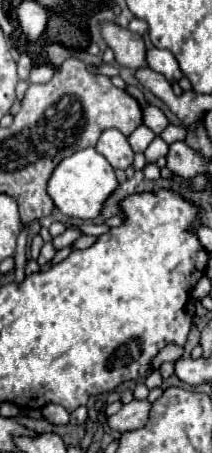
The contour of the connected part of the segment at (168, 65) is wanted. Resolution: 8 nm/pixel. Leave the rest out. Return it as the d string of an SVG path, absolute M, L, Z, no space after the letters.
M151 48L147 50L147 66L153 68L155 72L163 74L171 84L179 82L183 72L175 60L175 56L169 50L161 50L161 48Z

